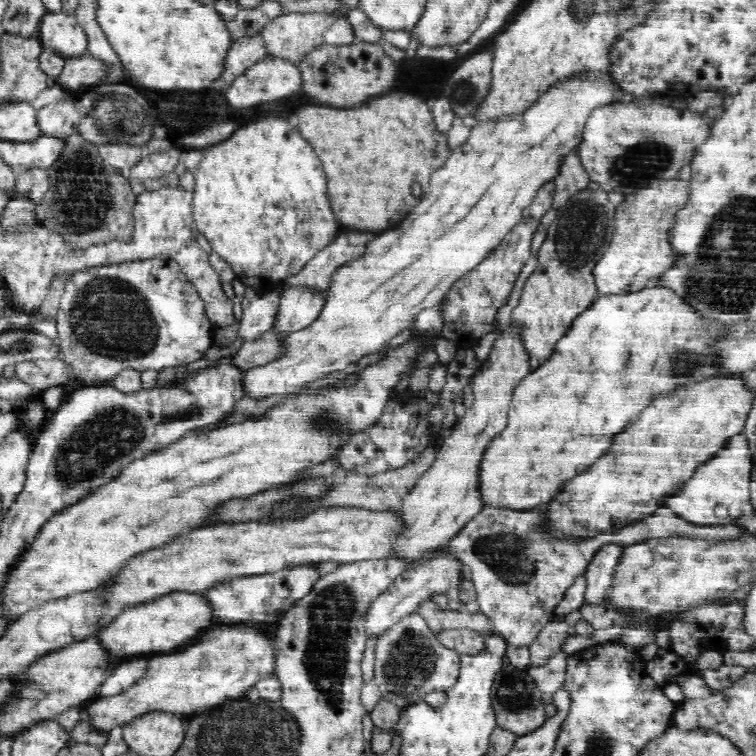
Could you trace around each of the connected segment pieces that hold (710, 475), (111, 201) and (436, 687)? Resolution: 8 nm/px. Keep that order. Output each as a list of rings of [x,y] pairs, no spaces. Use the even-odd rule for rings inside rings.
[[[737,433],[726,440],[724,448],[716,452],[706,464],[696,468],[696,474],[684,484],[680,496],[668,498],[668,508],[698,525],[718,525],[740,519],[751,506],[751,474],[753,469],[749,440],[743,433]]]
[[[77,131],[63,139],[60,154],[46,169],[48,190],[37,215],[44,230],[64,243],[65,250],[83,251],[91,246],[125,241],[134,230],[133,210],[137,196],[117,168],[99,157],[99,146]]]
[[[418,610],[402,616],[394,625],[384,628],[375,646],[375,681],[381,696],[391,700],[401,709],[422,701],[430,692],[447,693],[460,680],[461,655],[446,648],[434,637]]]

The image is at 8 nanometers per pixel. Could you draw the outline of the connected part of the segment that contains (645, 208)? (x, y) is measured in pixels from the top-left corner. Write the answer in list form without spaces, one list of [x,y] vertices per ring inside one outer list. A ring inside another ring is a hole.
[[[678,177],[668,180],[655,179],[646,188],[625,195],[626,199],[617,208],[615,230],[611,232],[606,252],[602,255],[604,258],[600,259],[595,268],[599,294],[632,292],[633,289],[644,288],[676,266],[680,256],[678,252],[674,252],[674,244],[670,244],[671,232],[675,228],[678,214],[686,211],[688,204],[692,204],[692,183],[694,180],[682,180]]]

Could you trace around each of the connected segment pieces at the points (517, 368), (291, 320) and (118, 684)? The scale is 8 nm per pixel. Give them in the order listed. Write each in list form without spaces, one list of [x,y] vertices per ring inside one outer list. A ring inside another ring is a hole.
[[[512,317],[510,325],[494,340],[494,346],[471,377],[474,401],[464,416],[457,418],[450,436],[442,440],[439,454],[428,472],[424,473],[403,500],[406,531],[400,541],[398,556],[416,557],[449,540],[484,508],[482,468],[488,446],[508,426],[509,408],[516,385],[531,370],[531,353],[523,339],[523,323]]]
[[[304,286],[282,288],[282,291],[278,294],[276,314],[272,316],[272,332],[276,333],[278,338],[283,339],[288,333],[306,328],[320,312],[320,296],[321,293],[304,290]]]
[[[141,658],[136,661],[127,661],[124,664],[109,669],[106,680],[98,688],[98,697],[113,697],[135,687],[144,679],[148,668],[148,659]]]

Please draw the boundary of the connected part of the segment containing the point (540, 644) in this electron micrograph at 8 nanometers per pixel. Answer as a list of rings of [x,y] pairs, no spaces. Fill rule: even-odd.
[[[562,619],[548,622],[528,647],[529,667],[538,668],[544,666],[549,658],[560,653],[561,642],[568,635],[566,631],[567,624]]]

